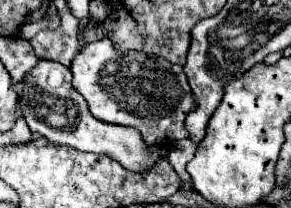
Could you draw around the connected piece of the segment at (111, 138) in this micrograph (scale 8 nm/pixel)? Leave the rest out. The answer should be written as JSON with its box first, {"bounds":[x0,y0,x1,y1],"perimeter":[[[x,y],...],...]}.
{"bounds":[20,60,166,170],"perimeter":[[[42,60],[30,74],[26,74],[26,78],[20,82],[20,110],[34,134],[40,134],[50,142],[70,146],[82,152],[106,154],[128,170],[146,170],[148,166],[152,166],[152,162],[156,162],[156,158],[166,156],[164,146],[158,148],[144,144],[138,130],[128,126],[106,124],[94,118],[82,94],[76,92],[76,88],[72,86],[70,68],[62,66],[60,62]]]}

